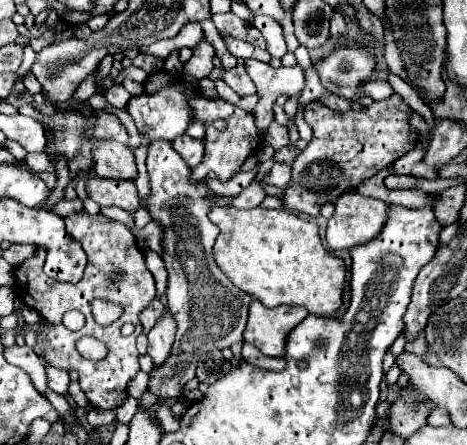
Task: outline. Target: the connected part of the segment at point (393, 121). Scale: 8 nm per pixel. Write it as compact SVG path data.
M392 93L384 101L374 101L366 109L350 109L346 113L330 109L318 101L306 105L304 119L314 135L308 147L292 163L292 181L282 195L284 207L316 217L326 201L336 201L344 191L356 189L364 179L390 167L418 141L418 135L408 121L412 113L414 111L398 93Z

